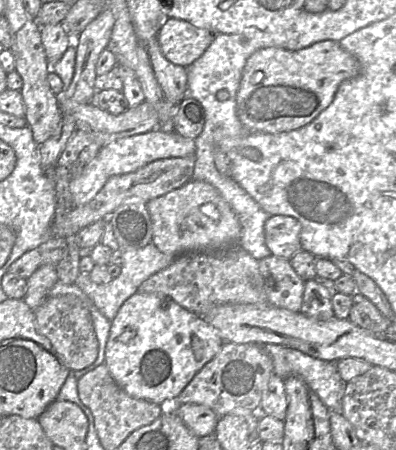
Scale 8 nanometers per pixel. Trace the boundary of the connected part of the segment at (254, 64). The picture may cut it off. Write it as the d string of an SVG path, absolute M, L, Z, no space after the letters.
M322 40L296 51L291 51L280 47L266 47L259 49L247 59L243 69L240 86L236 96L237 116L248 133L278 134L299 129L312 122L324 109L326 109L331 104L338 89L338 86L342 81L356 77L360 73L360 70L360 62L354 55L344 50L340 46L339 41Z

